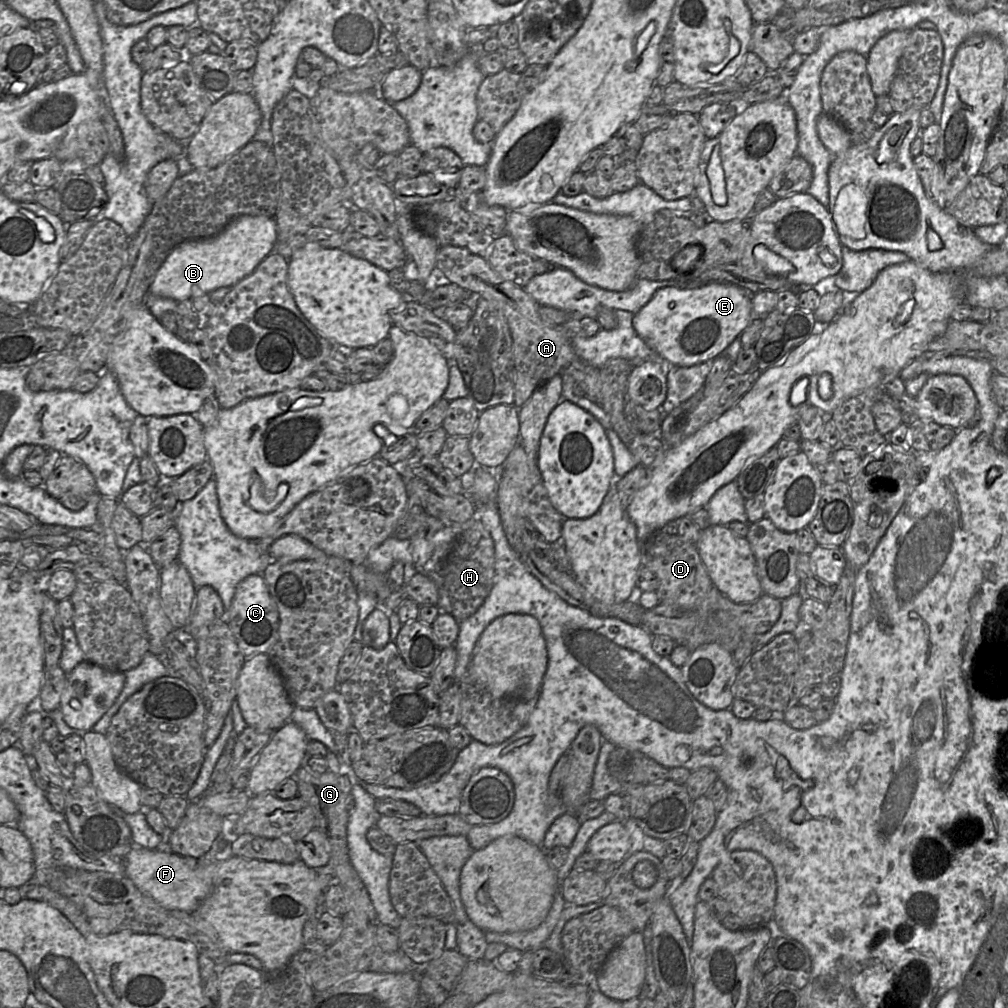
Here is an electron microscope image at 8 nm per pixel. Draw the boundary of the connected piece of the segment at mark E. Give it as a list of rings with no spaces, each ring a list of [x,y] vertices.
[[[713,282],[695,289],[665,287],[659,289],[651,300],[634,314],[632,326],[660,360],[672,366],[689,367],[713,361],[740,336],[756,317],[752,311],[752,296],[746,289],[730,283]]]

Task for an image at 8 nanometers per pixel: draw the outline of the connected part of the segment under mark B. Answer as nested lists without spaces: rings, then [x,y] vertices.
[[[238,216],[215,237],[187,240],[174,248],[155,274],[148,293],[181,302],[209,295],[220,287],[233,287],[274,251],[276,241],[277,225],[273,217]]]

